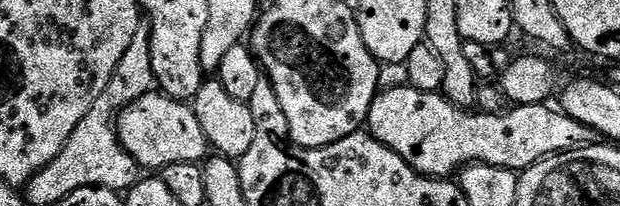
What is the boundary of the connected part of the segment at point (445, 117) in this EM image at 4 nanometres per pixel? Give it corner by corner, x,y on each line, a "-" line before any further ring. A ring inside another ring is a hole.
399,86
398,88
390,88
389,90
380,90
377,93
375,100
370,104
370,112
368,113
368,120
366,123
367,133
372,137
377,138
382,144
386,144
386,148
390,148
394,152
398,152
398,156
402,156
402,160
406,160
406,164
410,164
410,168
414,168
423,174
426,178
442,178
445,180
451,179
453,175
464,169
465,166
470,166
481,162
482,164
490,164
494,168
502,168
503,170
510,170
513,172
523,172
528,170
534,164
538,164
542,160
546,160
555,154
565,154
567,150
581,150
584,146
591,146
597,141
598,135
596,131
586,128
586,124
578,124
578,120
574,120
570,116
566,116
563,110
553,108
551,105
541,104
538,106
518,106
513,105
511,108
504,111
503,114
481,114
473,112
468,108
461,108
455,106
451,100
445,98
443,93
437,92
431,94
430,92
422,92
413,86

